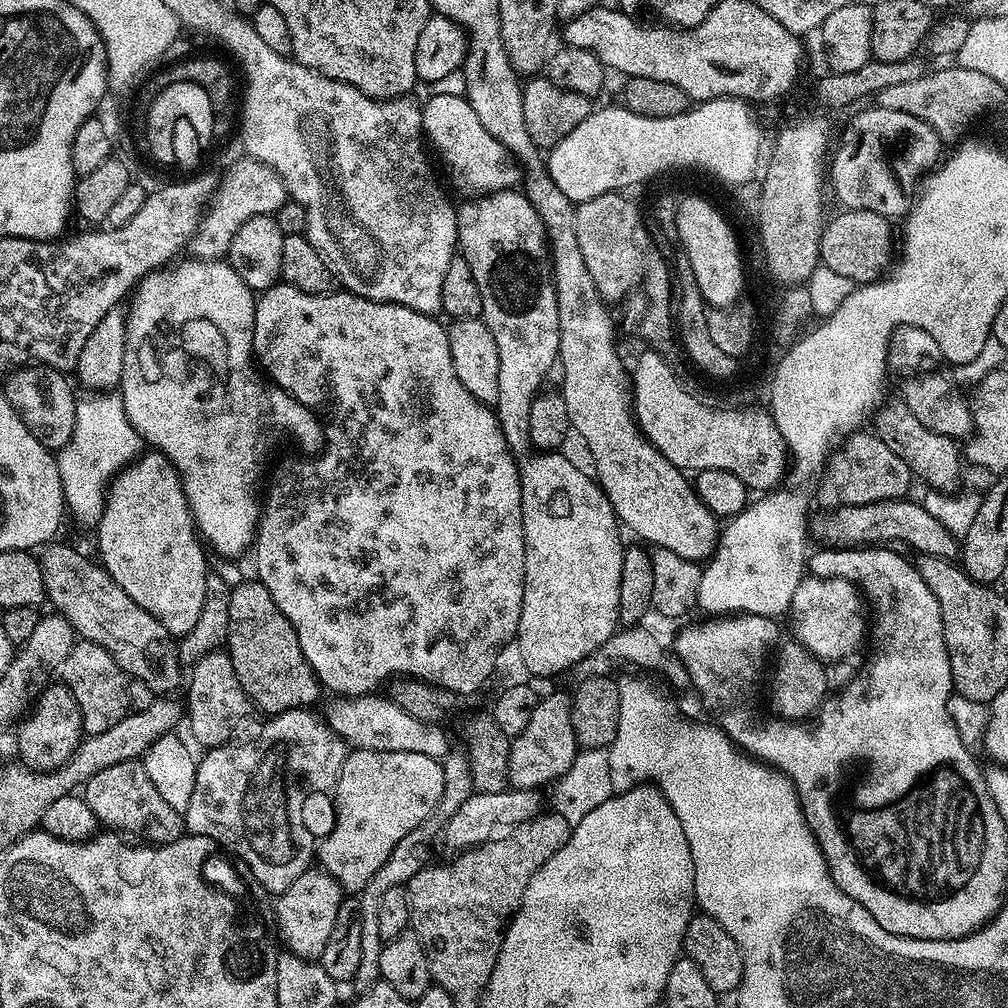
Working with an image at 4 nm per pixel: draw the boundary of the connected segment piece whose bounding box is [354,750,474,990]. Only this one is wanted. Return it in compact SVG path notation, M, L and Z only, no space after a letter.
M452 750L444 757L442 763L444 765L442 770L442 798L438 798L438 806L418 826L414 826L414 830L410 830L410 834L406 834L406 838L402 838L402 842L398 842L398 846L394 846L394 850L390 850L390 858L386 858L386 862L382 862L382 866L378 866L378 874L374 874L374 878L370 878L370 882L366 882L366 886L359 893L358 907L360 921L362 922L362 958L358 962L358 974L354 981L355 987L358 986L357 989L366 989L380 980L382 941L378 934L378 902L382 902L382 894L386 894L386 890L407 886L410 878L414 878L414 874L418 874L423 868L427 868L433 863L432 851L436 848L436 840L438 844L444 828L450 822L450 818L454 818L454 814L458 814L459 808L465 804L466 798L470 798L474 791L467 755L464 755L461 751L458 753L456 750Z

